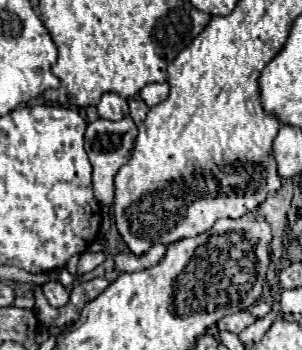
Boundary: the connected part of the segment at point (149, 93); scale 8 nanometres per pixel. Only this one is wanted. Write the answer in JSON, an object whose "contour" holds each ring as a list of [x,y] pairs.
{"contour":[[[168,82],[148,84],[148,86],[142,88],[140,96],[144,98],[144,102],[146,102],[148,106],[156,106],[156,104],[160,104],[162,100],[166,100],[166,96],[168,96]]]}

